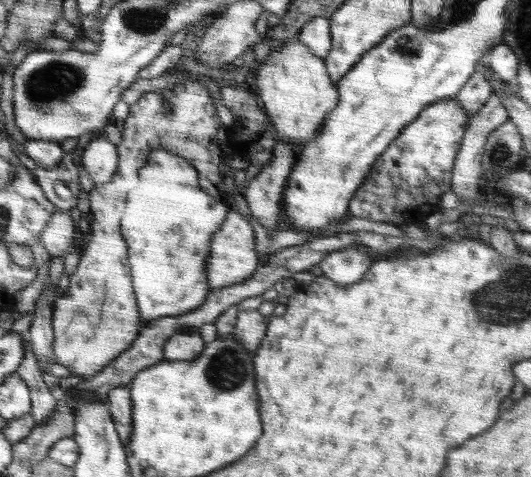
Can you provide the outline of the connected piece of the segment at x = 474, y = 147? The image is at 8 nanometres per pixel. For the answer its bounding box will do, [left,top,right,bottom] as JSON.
[452,93,508,207]

